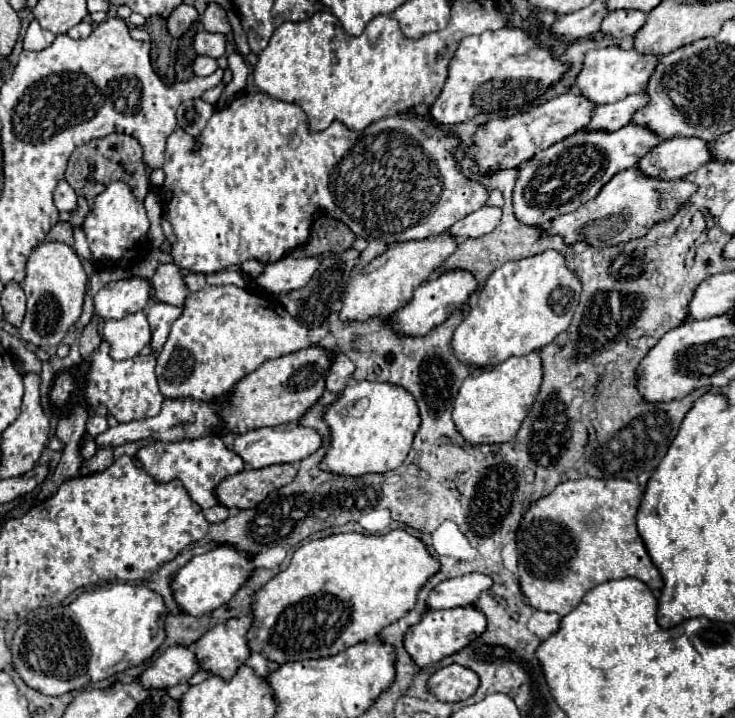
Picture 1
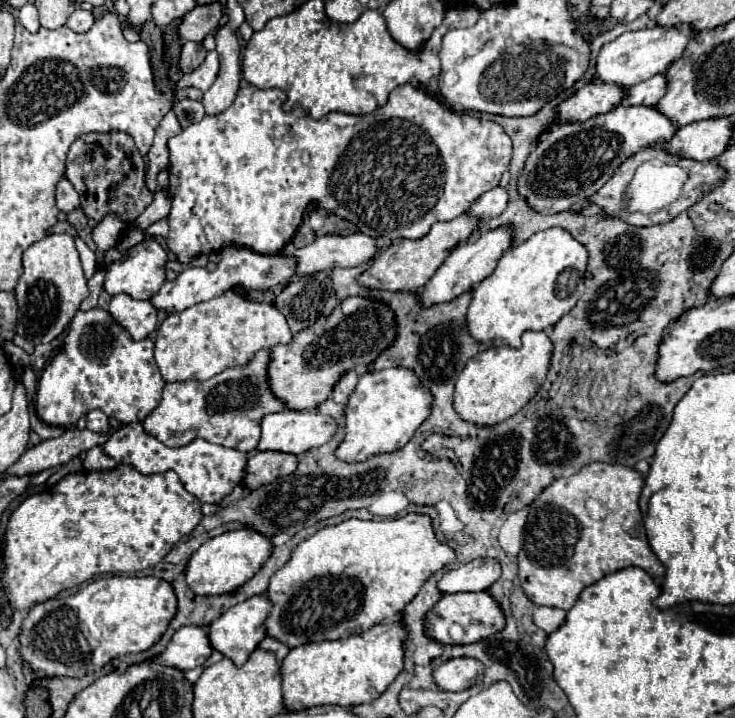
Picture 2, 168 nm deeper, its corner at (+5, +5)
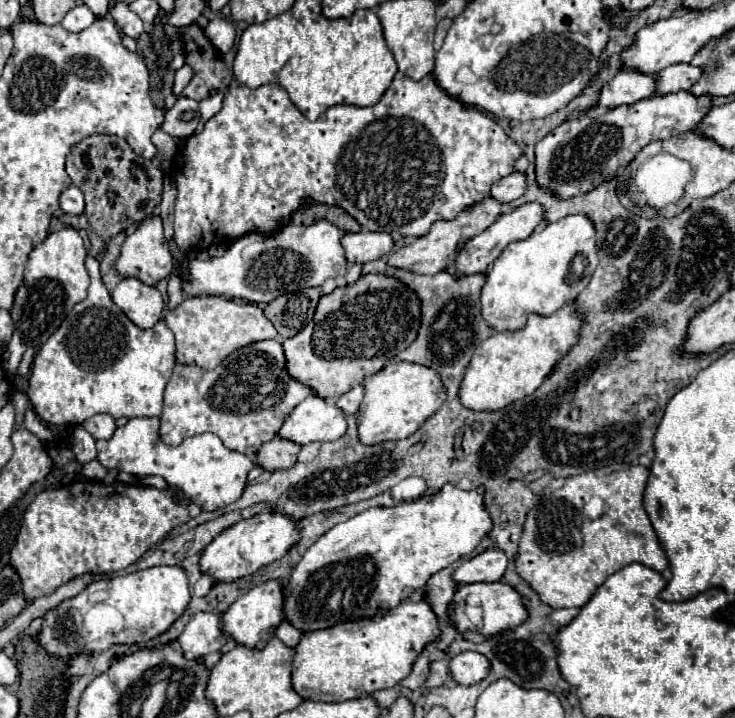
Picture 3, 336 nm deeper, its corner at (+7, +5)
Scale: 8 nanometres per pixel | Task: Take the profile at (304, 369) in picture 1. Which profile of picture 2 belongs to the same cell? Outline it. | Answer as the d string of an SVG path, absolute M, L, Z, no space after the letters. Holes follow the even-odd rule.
M360 296L346 298L328 318L318 318L314 326L294 334L290 344L270 350L270 390L288 410L312 410L332 396L334 384L346 370L356 364L374 362L378 354L392 344L394 336L394 314L386 304Z

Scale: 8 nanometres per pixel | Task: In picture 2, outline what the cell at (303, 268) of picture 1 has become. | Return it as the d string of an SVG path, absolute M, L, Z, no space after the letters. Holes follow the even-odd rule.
M356 232L348 236L318 236L312 244L284 254L286 258L294 258L294 262L298 262L294 276L308 276L320 270L332 270L336 266L352 268L364 264L376 254L376 250L376 240L372 236Z

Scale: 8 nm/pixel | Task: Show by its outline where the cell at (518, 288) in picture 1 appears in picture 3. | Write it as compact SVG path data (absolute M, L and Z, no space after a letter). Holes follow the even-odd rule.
M572 214L558 222L544 224L528 238L508 244L494 266L486 272L486 284L482 288L482 316L494 330L518 330L526 324L526 316L530 312L548 316L554 314L560 306L576 300L576 296L588 286L596 266L596 228L586 214Z

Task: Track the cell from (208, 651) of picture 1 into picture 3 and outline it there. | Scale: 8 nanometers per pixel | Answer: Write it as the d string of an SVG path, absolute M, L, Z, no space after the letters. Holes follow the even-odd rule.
M278 580L256 584L222 614L224 630L238 644L244 644L248 648L260 648L262 644L266 644L274 636L274 630L280 626L282 620L284 620L284 594L282 594L282 584Z

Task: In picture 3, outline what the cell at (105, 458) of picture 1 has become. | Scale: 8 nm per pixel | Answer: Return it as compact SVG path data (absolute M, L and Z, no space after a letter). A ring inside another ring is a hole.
M132 418L132 420L128 420L126 426L118 428L110 440L98 440L96 446L98 446L98 462L102 466L124 470L124 472L134 474L134 476L162 476L172 488L180 490L186 498L190 498L202 510L208 510L208 512L214 512L218 508L224 508L224 506L236 502L240 498L240 494L244 492L244 486L248 482L246 480L248 472L254 468L252 460L246 454L228 450L220 442L220 438L212 432L204 432L204 434L196 434L192 438L186 438L180 446L162 444L160 436L158 436L158 418Z

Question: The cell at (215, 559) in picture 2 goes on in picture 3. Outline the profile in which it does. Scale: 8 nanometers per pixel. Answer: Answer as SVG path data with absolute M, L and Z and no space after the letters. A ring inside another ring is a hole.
M266 512L266 514L256 514L248 520L240 520L236 526L230 526L228 530L220 532L206 550L202 552L200 568L202 572L210 574L216 582L234 582L242 576L254 574L258 568L282 558L296 542L300 540L300 530L298 530L298 520L292 516L280 514L280 512Z

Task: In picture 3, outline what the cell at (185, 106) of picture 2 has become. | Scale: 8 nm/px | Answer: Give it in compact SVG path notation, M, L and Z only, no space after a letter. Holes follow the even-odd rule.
M182 96L176 100L172 108L164 112L164 122L160 124L160 130L170 134L172 138L188 138L194 134L198 122L200 122L198 102Z

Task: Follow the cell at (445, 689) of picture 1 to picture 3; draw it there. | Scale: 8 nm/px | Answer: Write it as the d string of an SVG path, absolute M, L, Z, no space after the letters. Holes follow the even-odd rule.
M462 652L450 662L450 668L458 684L472 686L472 684L482 682L488 676L490 662L480 652Z

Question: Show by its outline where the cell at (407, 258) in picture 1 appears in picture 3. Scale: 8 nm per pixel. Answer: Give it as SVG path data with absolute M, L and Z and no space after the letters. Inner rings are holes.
M488 196L488 198L480 200L476 206L464 210L456 220L450 220L450 222L440 220L440 222L436 222L426 236L422 236L416 242L400 248L398 252L394 252L390 256L390 264L398 266L398 268L414 270L418 274L438 274L438 272L450 268L456 262L458 246L462 248L462 244L466 244L470 238L474 238L476 234L480 234L488 226L492 226L500 214L502 214L502 204L496 202L492 196Z

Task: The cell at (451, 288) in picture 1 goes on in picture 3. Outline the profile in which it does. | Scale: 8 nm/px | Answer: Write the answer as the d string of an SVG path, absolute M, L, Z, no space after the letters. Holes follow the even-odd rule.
M528 202L528 204L518 206L516 210L510 210L510 212L502 214L488 230L480 232L478 236L474 236L472 240L468 240L468 242L462 246L462 250L460 250L458 258L456 258L456 274L458 274L458 276L466 276L466 274L486 272L488 266L496 262L496 258L502 254L502 250L504 250L510 242L528 238L540 222L544 222L544 208L542 208L542 204L538 204L538 202Z

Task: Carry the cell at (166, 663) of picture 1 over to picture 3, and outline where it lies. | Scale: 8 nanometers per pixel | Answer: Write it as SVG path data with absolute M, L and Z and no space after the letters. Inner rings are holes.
M198 612L178 638L186 658L202 658L210 652L218 652L226 640L228 634L222 628L222 620L212 612Z

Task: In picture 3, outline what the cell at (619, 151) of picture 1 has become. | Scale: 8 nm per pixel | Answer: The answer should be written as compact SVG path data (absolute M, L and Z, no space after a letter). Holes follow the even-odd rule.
M680 90L676 94L658 94L630 106L618 106L606 112L594 112L594 114L588 112L578 118L566 120L536 144L536 180L540 186L550 188L558 198L572 198L572 196L584 194L596 188L598 184L602 184L604 180L616 178L632 162L636 152L652 142L652 138L666 140L676 134L694 130L700 124L700 120L708 114L710 106L712 106L712 96L708 94L694 96L688 90Z

